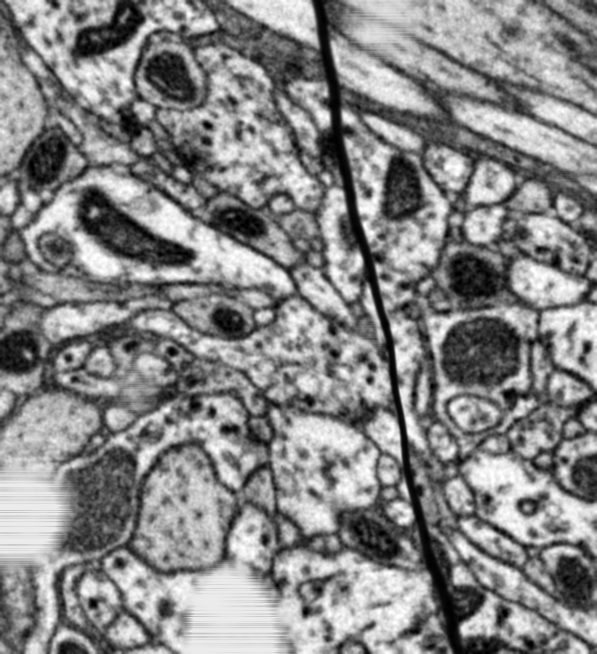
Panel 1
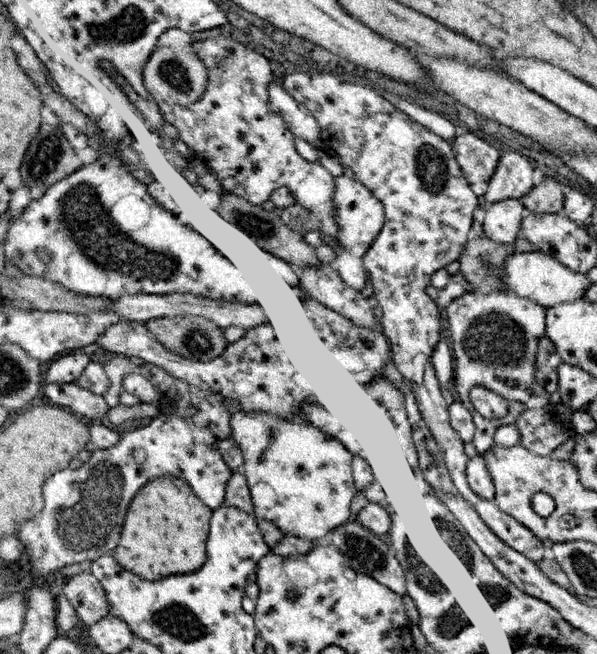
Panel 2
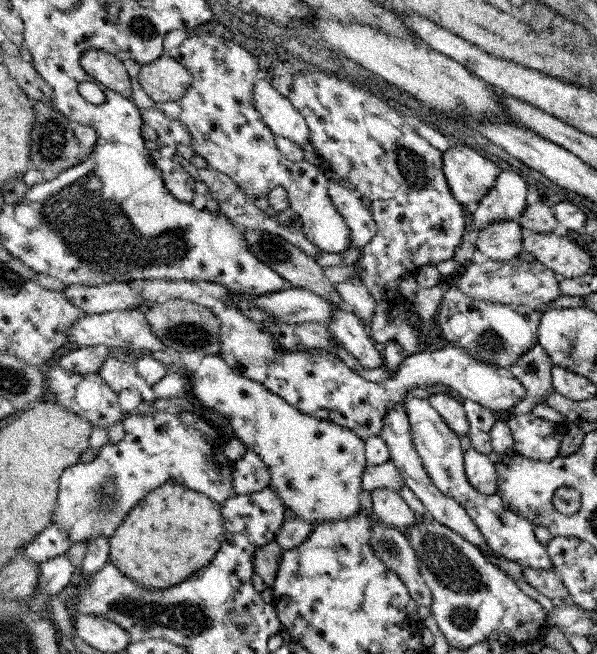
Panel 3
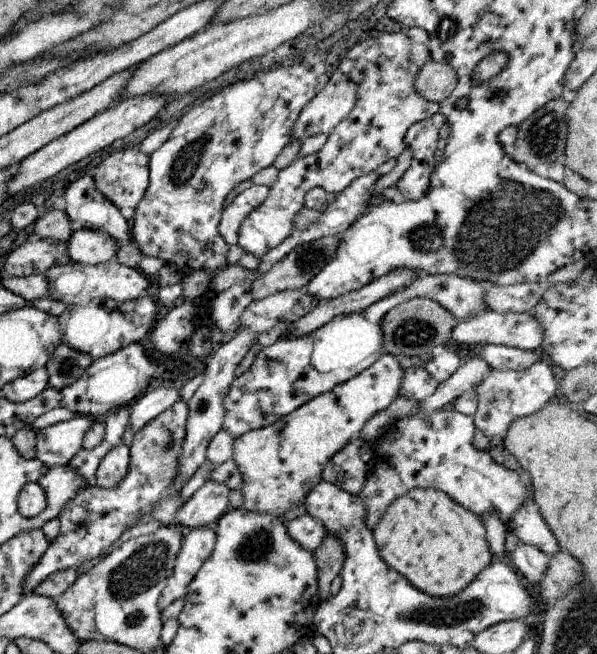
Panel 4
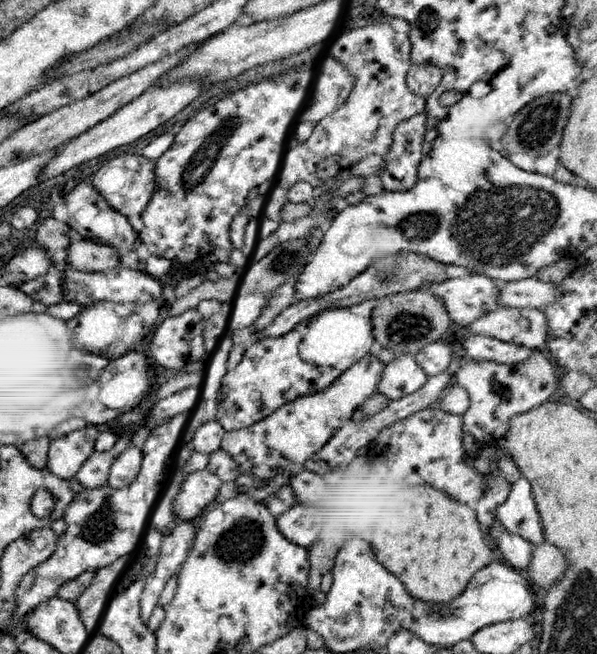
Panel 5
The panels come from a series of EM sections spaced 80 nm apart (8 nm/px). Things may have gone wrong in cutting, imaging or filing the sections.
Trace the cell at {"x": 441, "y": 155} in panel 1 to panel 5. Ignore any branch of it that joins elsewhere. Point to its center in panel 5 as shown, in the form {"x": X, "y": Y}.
{"x": 126, "y": 184}

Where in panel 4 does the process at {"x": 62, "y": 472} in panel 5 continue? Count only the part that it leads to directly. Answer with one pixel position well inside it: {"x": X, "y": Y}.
{"x": 55, "y": 445}

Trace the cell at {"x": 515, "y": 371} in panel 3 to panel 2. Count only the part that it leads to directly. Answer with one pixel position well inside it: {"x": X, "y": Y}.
{"x": 548, "y": 359}

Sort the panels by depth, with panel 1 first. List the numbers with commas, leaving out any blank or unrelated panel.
1, 2, 3, 4, 5

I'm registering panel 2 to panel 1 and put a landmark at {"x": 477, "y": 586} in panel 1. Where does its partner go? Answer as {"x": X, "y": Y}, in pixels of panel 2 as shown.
{"x": 497, "y": 580}

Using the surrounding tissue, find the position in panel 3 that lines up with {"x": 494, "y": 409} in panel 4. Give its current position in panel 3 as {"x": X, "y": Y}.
{"x": 102, "y": 409}

